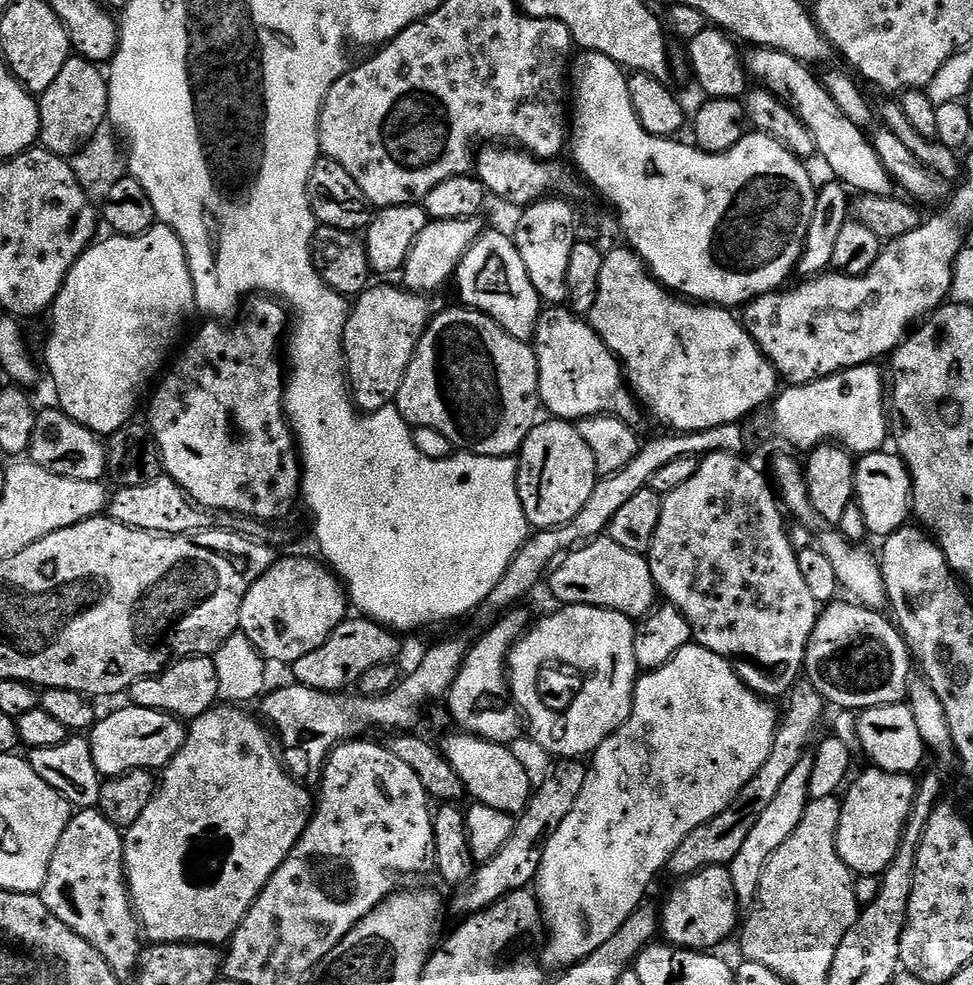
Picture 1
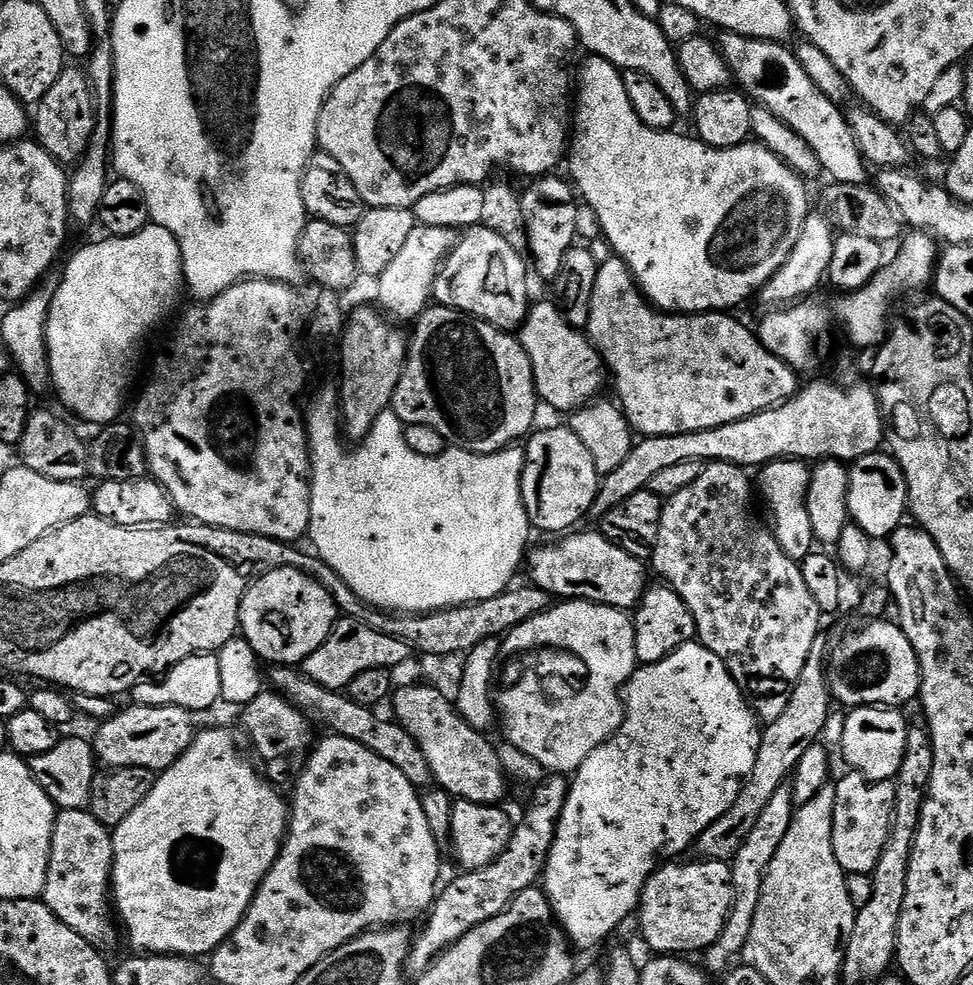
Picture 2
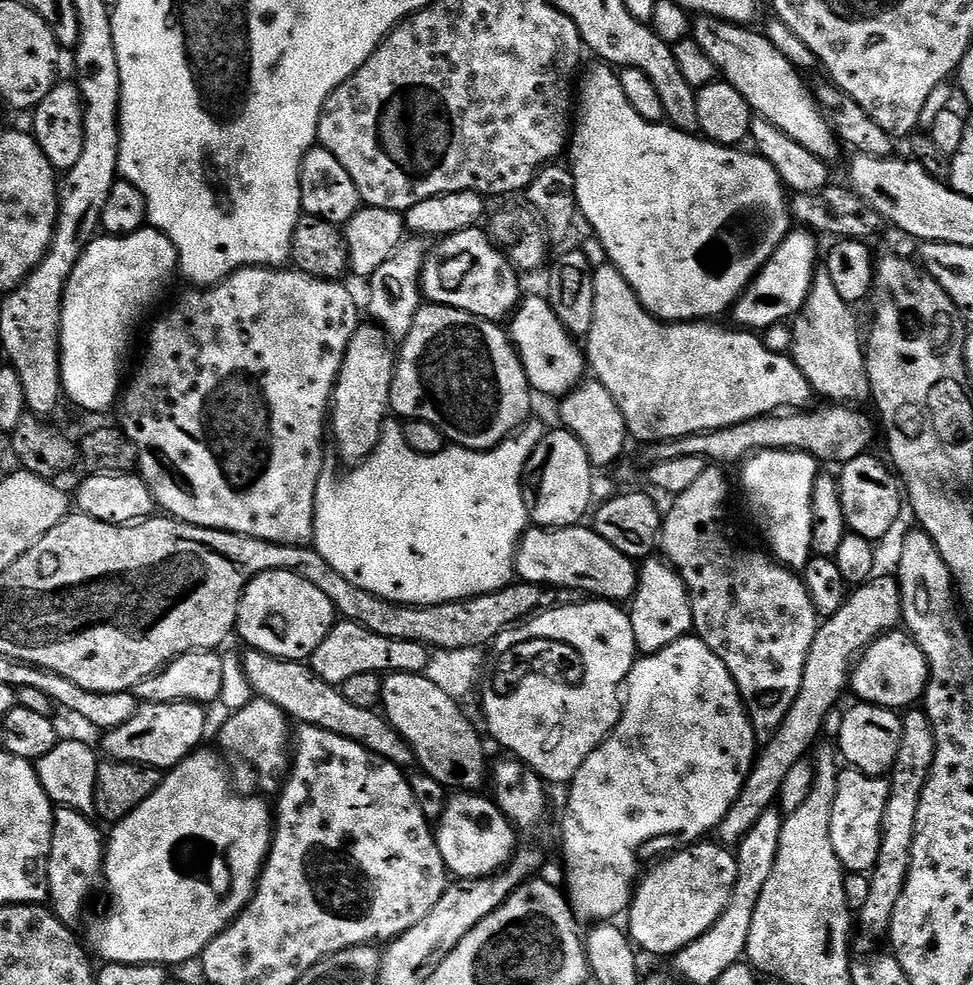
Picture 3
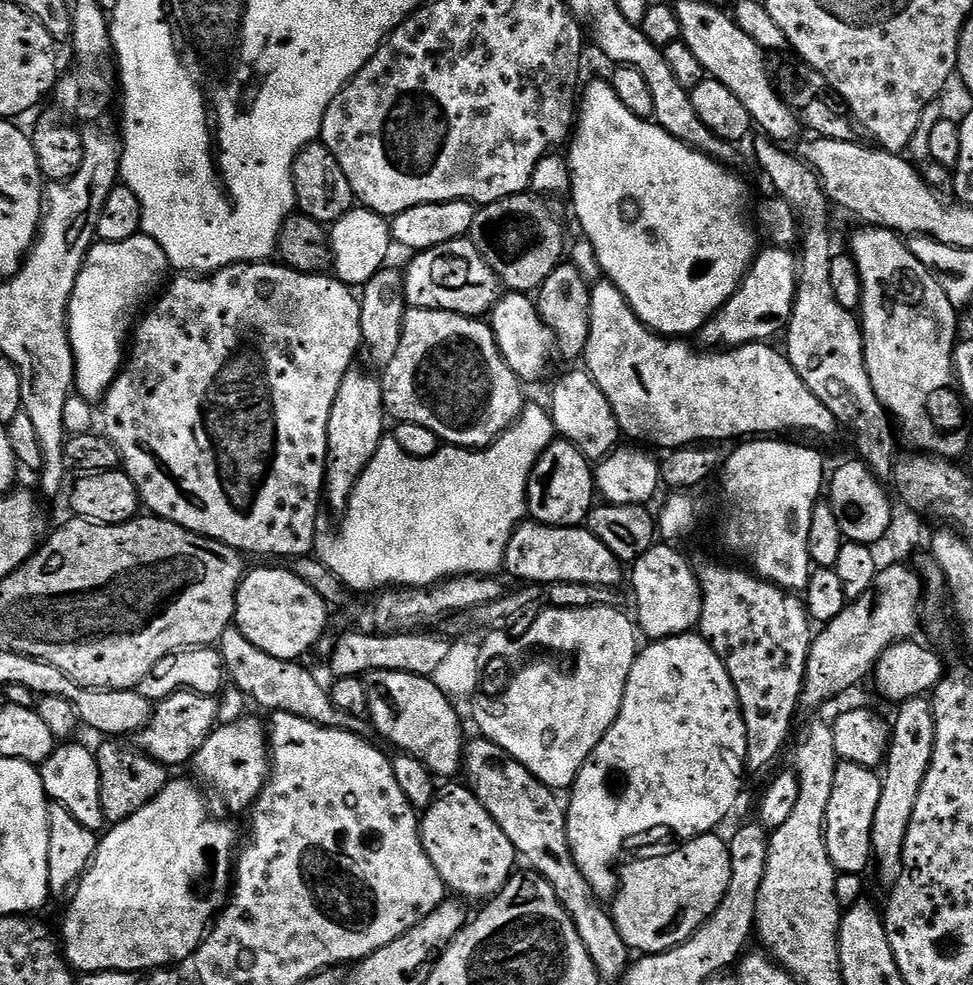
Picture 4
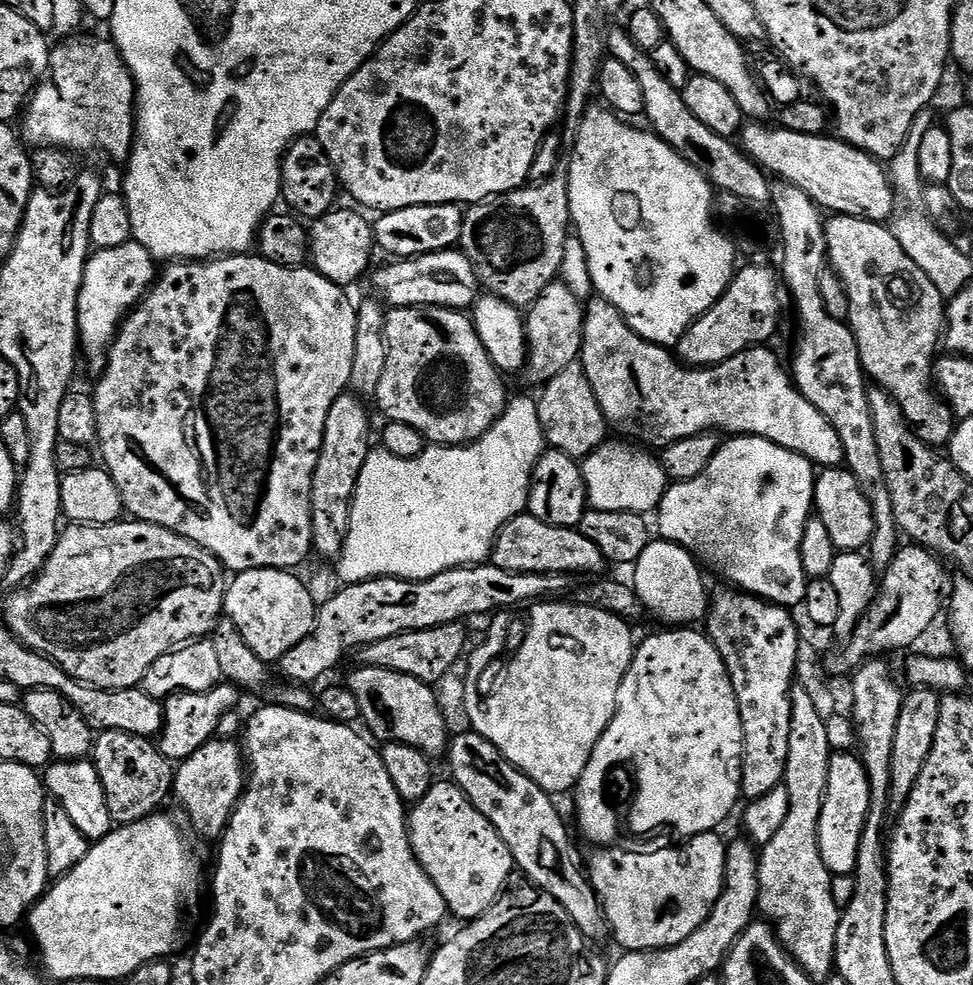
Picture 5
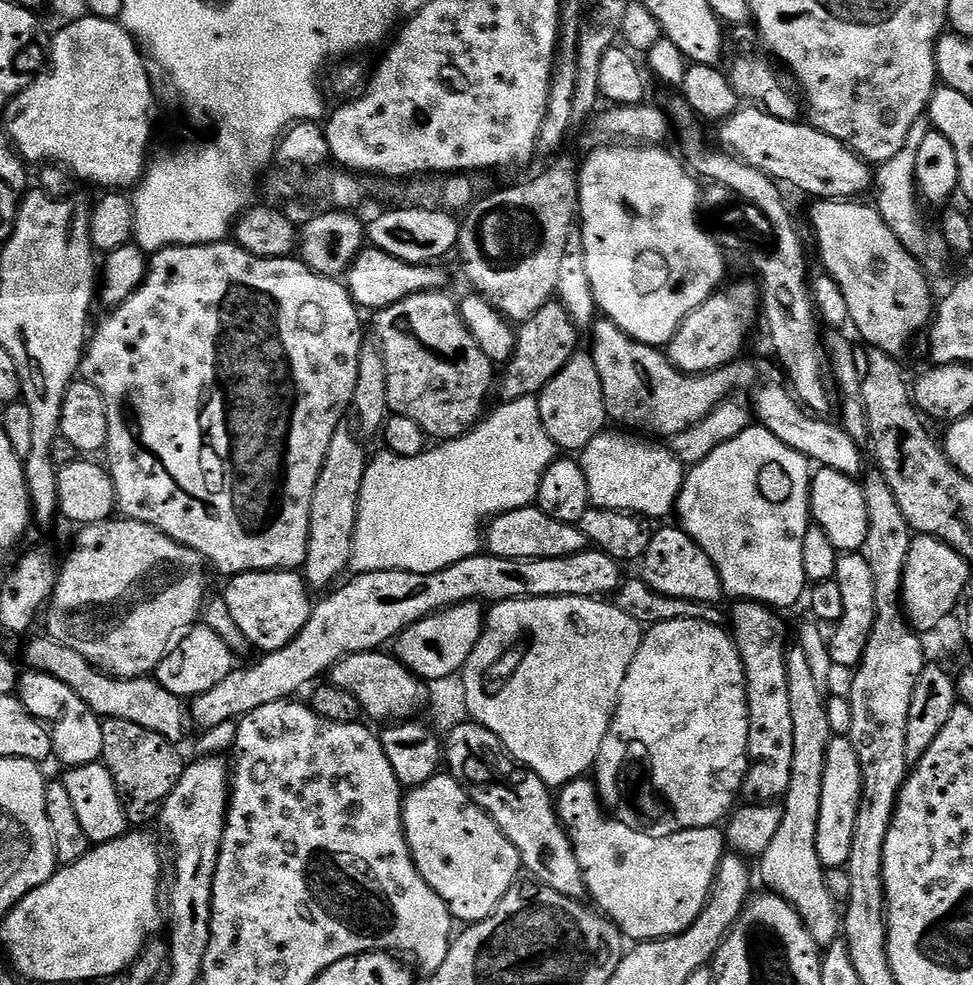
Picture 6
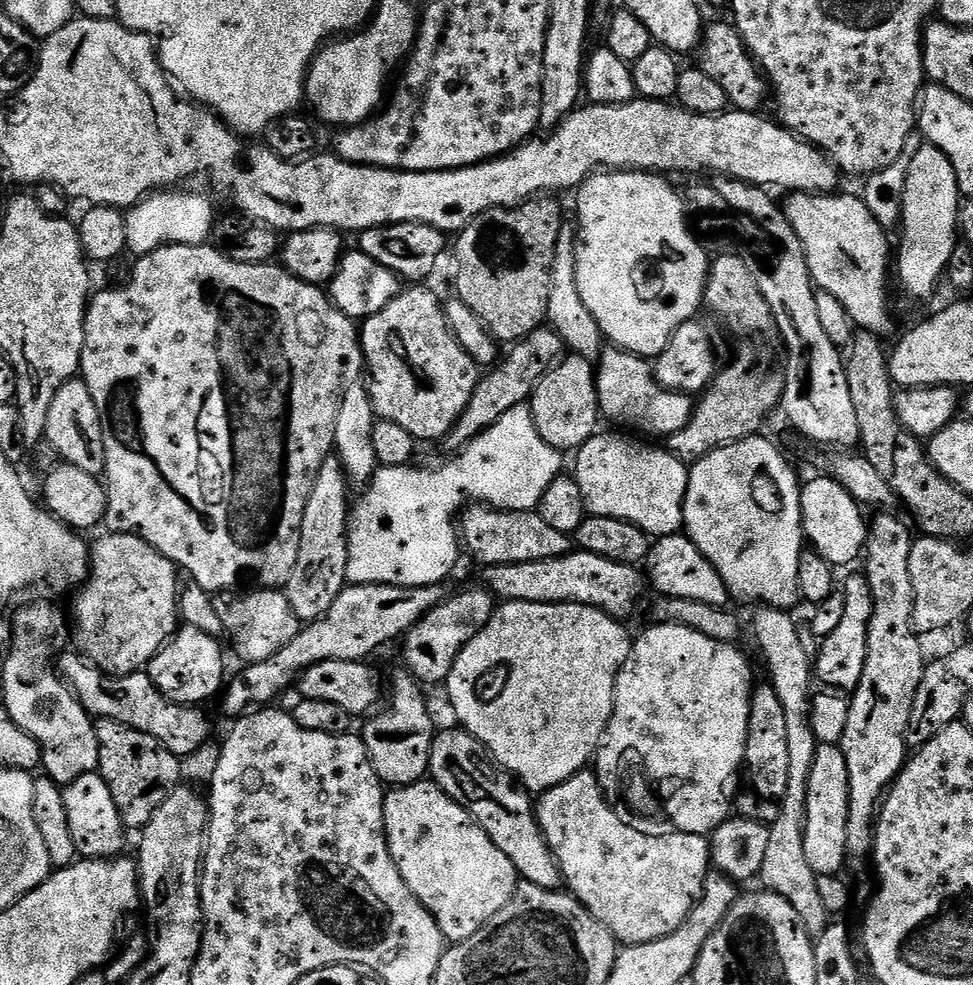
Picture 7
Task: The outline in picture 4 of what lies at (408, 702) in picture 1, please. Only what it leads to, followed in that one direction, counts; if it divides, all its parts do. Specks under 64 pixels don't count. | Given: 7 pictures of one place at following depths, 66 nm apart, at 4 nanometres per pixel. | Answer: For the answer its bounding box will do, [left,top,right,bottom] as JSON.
[190,714,270,813]

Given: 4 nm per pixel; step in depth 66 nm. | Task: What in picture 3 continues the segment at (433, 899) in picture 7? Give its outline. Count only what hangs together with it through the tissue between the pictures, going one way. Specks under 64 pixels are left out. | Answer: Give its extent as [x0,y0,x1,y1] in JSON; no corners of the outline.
[435,792,517,880]

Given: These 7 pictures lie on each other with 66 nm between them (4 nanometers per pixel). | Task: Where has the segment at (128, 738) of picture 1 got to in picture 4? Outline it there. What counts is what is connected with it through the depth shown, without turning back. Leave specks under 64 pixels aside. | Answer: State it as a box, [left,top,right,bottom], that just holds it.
[134,692,220,766]

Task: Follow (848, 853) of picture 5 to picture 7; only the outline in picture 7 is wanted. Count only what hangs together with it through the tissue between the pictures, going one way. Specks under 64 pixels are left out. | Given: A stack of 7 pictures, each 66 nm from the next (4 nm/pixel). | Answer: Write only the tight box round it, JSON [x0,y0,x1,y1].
[804,743,850,876]

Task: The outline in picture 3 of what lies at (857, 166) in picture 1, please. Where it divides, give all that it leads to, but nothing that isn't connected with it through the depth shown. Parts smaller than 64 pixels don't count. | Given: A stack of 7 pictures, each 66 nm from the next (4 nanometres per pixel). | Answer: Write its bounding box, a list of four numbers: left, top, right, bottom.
[690,14,842,162]

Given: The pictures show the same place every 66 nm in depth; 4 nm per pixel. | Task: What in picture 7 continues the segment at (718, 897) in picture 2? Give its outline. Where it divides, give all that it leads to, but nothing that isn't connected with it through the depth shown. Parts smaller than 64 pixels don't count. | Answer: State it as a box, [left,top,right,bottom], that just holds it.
[535,770,712,945]

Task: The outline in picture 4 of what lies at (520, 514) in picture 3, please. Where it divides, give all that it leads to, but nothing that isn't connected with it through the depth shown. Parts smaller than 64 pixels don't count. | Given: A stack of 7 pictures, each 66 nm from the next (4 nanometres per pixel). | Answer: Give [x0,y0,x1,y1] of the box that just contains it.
[315,402,556,593]

